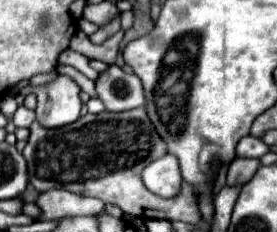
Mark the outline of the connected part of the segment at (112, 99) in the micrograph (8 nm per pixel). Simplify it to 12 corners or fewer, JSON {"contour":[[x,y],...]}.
{"contour":[[116,64],[98,76],[108,112],[146,106],[140,78]]}

